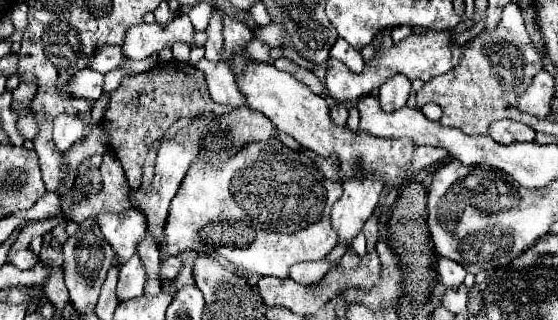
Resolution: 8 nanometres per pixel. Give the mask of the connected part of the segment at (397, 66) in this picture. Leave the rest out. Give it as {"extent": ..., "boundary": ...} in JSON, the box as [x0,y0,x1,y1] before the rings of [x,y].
{"extent":[325,30,465,102],"boundary":[[[427,30],[425,34],[411,34],[407,36],[405,40],[401,40],[397,46],[393,46],[385,56],[377,56],[371,58],[367,64],[365,64],[365,70],[361,74],[353,74],[349,68],[345,68],[345,64],[341,64],[339,60],[329,60],[329,72],[327,72],[327,78],[325,78],[325,84],[327,84],[327,90],[331,94],[331,98],[335,102],[355,102],[359,100],[361,96],[367,96],[371,94],[375,88],[379,88],[389,76],[395,76],[395,74],[405,74],[407,78],[415,80],[415,78],[421,78],[423,82],[429,82],[433,76],[439,76],[439,74],[445,74],[449,72],[453,66],[457,66],[457,62],[461,60],[461,50],[465,46],[457,44],[455,42],[455,36],[453,32],[437,32],[437,30]]]}

